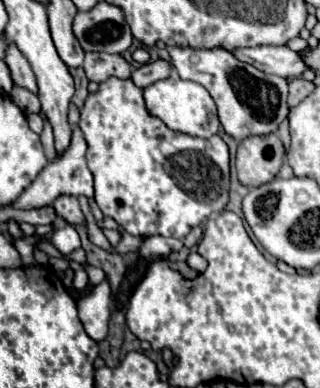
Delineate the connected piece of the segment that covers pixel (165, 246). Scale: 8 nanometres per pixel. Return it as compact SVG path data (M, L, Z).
M154 235L154 237L148 237L142 247L140 247L140 253L142 255L158 255L158 257L166 257L168 253L172 251L180 251L184 247L184 243L176 237L162 237L162 235Z

